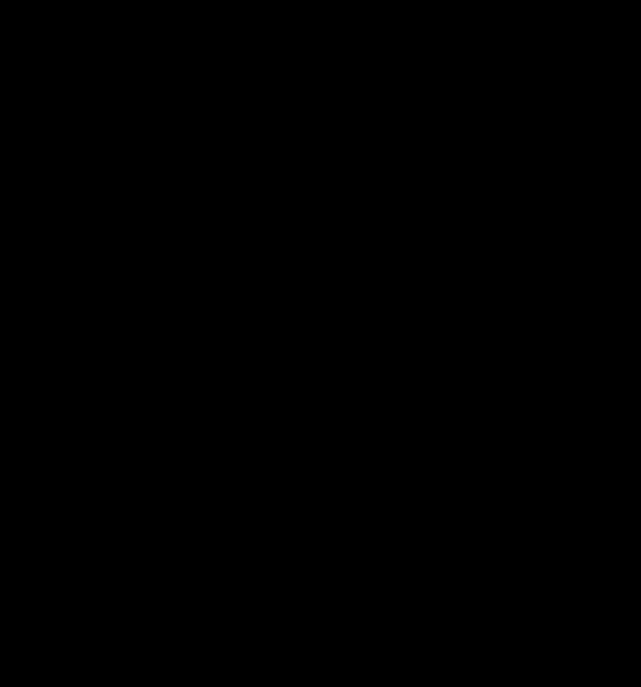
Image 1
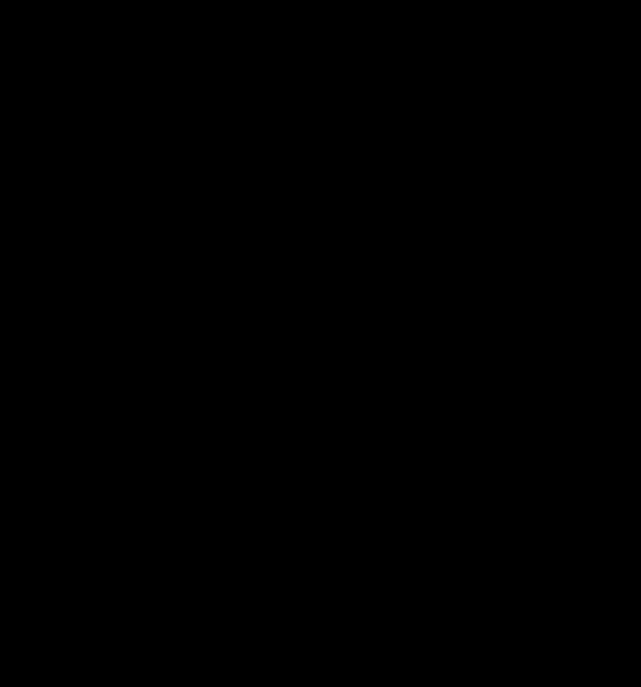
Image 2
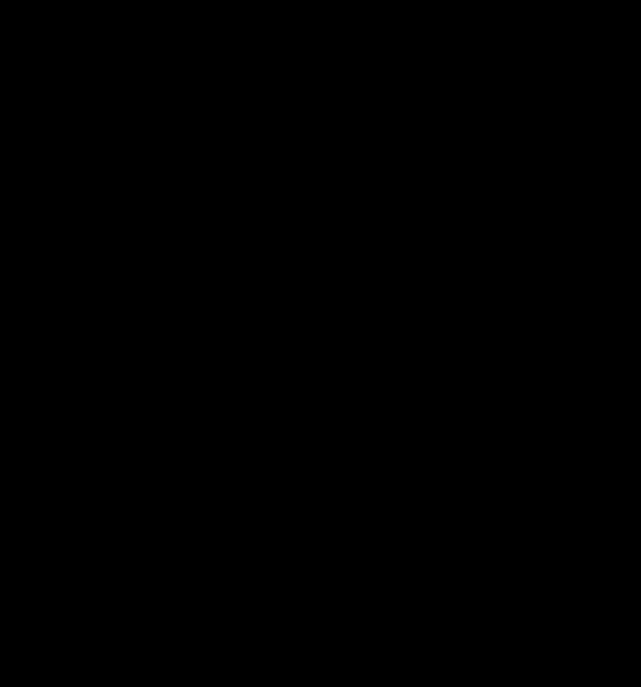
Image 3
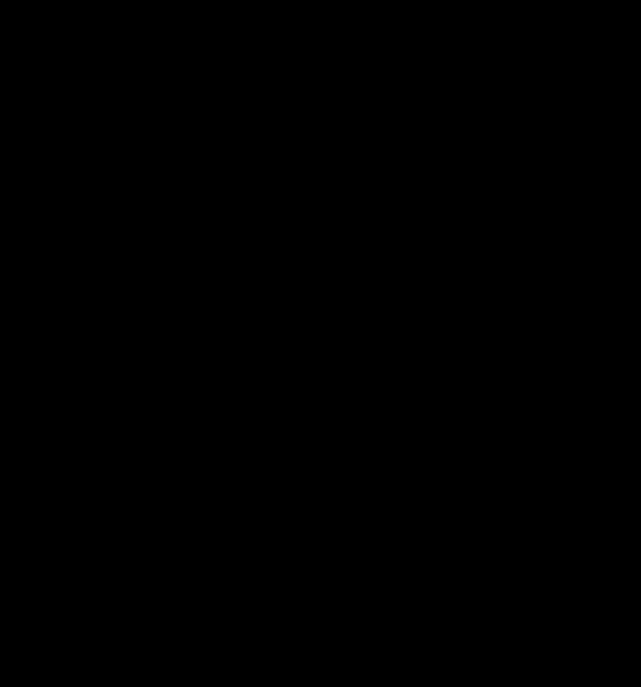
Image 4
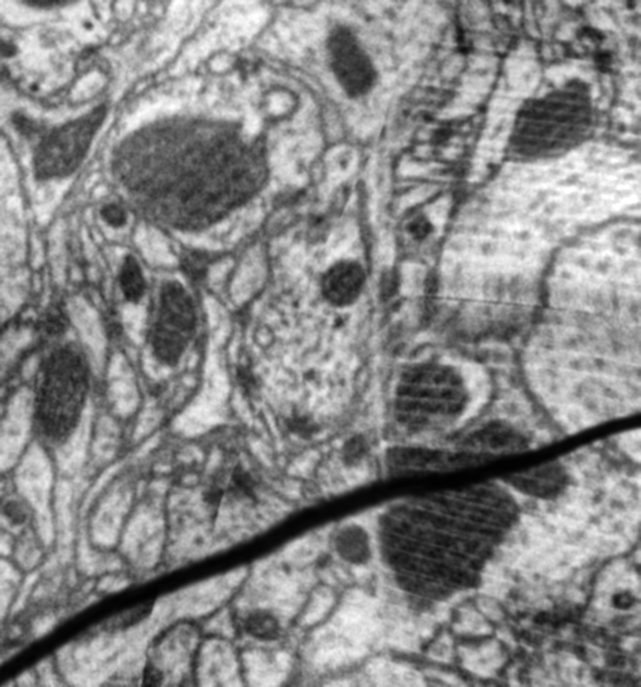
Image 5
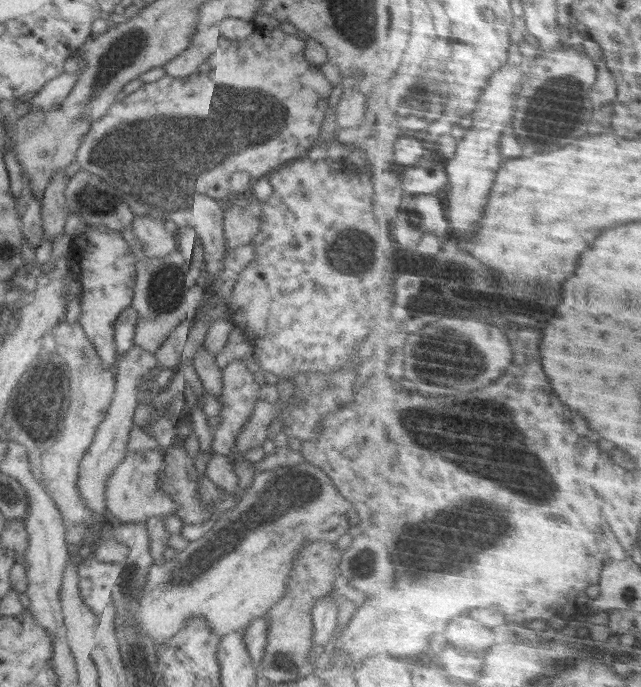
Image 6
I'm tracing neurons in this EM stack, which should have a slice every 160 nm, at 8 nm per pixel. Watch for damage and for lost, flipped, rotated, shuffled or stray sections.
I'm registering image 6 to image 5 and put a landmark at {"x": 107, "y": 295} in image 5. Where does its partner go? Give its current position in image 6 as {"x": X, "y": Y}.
{"x": 97, "y": 286}

